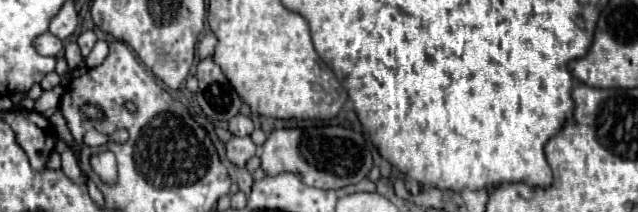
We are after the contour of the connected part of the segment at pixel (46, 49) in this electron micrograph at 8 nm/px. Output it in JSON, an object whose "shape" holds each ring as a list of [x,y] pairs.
{"shape":[[[44,32],[34,40],[34,48],[42,56],[58,56],[62,52],[62,42],[50,32]]]}

